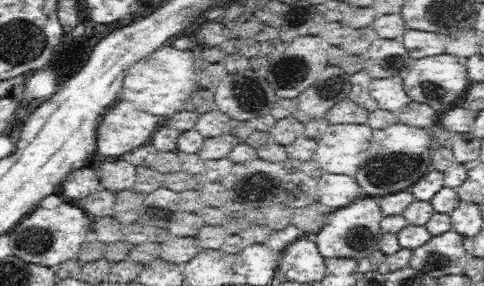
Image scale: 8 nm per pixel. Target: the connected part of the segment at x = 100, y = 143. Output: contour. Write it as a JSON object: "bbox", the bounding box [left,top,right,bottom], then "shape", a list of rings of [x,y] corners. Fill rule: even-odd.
{"bbox":[97,100,159,157],"shape":[[[120,100],[108,109],[97,126],[97,153],[107,157],[126,157],[136,148],[149,145],[158,129],[159,118],[140,112],[130,102]]]}

